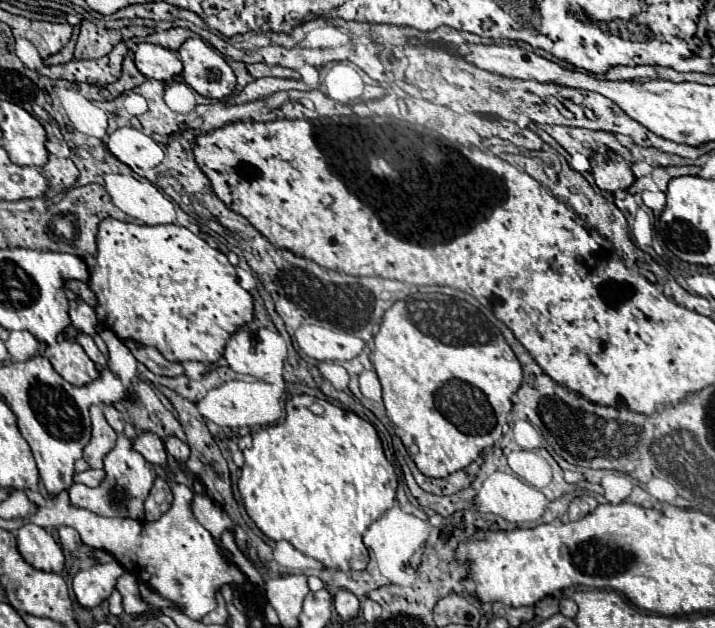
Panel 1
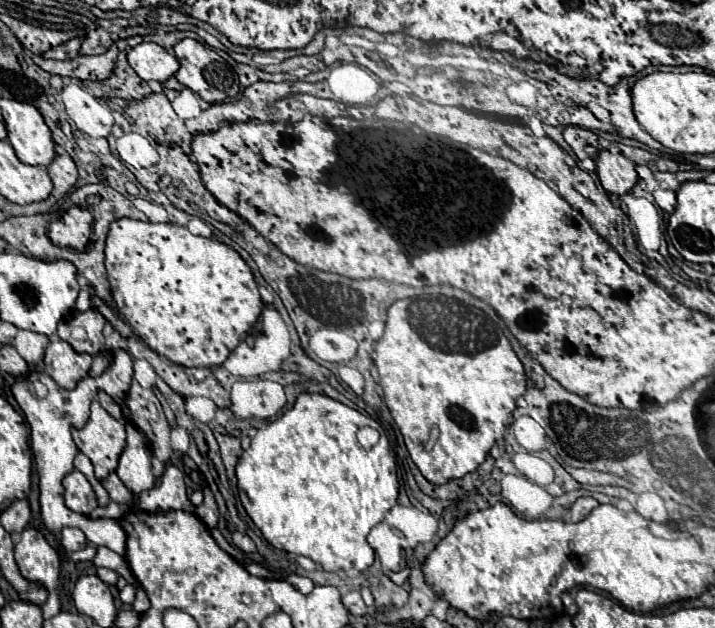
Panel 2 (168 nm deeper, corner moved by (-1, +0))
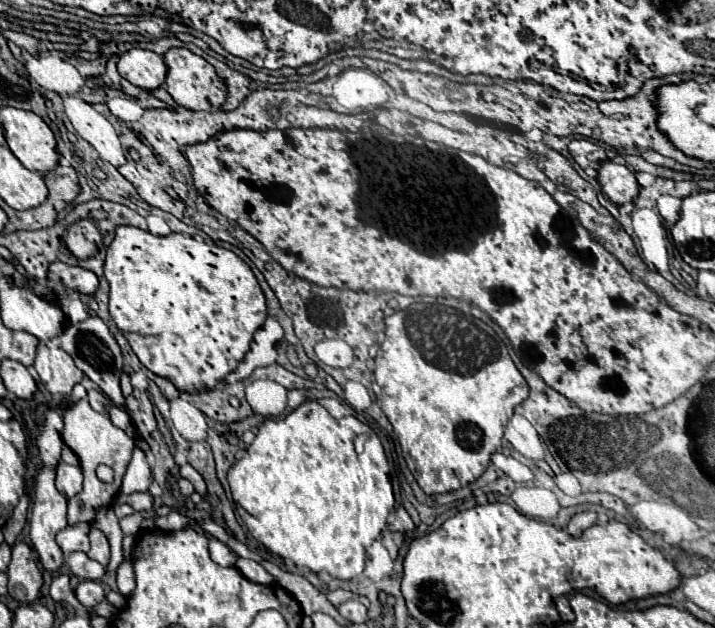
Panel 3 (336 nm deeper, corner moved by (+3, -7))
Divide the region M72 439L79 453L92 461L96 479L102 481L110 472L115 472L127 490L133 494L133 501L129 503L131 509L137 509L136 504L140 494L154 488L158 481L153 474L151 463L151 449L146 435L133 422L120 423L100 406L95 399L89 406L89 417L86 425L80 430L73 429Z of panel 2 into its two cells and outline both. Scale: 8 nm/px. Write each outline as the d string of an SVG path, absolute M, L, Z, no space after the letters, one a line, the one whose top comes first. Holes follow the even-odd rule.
M93 399L86 425L80 430L73 429L72 439L79 453L92 461L96 479L102 481L116 471L119 454L126 447L126 435L124 423L110 417Z
M131 421L124 422L124 425L127 434L126 447L119 454L115 474L133 494L133 501L129 503L131 509L137 509L140 494L154 488L158 481L153 474L152 453L146 435Z

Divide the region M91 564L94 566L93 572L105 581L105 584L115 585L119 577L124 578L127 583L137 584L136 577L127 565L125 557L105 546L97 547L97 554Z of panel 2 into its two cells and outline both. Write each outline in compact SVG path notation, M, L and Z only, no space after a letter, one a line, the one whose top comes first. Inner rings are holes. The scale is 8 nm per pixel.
M105 546L97 547L97 554L93 558L92 566L103 566L117 572L119 577L124 578L127 583L137 584L136 577L126 563L125 557L113 552Z
M100 565L94 566L93 572L95 572L95 574L97 574L97 576L102 579L102 581L105 581L105 584L115 585L117 580L119 580L119 575L117 572Z

